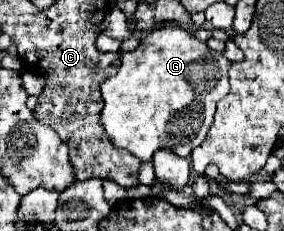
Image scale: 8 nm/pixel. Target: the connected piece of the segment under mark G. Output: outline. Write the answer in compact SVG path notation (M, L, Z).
M162 26L152 30L136 50L122 52L122 66L118 72L102 82L102 124L114 146L126 148L130 154L142 162L152 160L154 152L160 148L170 148L182 158L188 158L196 146L206 138L208 128L216 112L216 104L230 92L228 68L230 60L222 54L212 52L204 42L200 42L192 32L180 26Z

